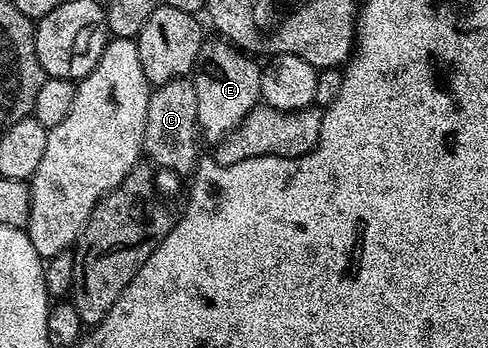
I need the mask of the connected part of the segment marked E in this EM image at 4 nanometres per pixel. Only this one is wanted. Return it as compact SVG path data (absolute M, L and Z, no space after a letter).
M212 36L200 46L199 65L204 74L197 73L194 81L198 92L198 126L212 144L222 141L261 101L261 63L253 55L236 49L231 42Z

